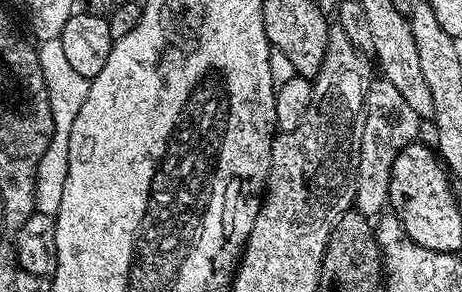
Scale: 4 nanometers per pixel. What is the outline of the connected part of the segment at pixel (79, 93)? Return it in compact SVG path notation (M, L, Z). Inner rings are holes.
M59 39L42 41L37 51L45 90L49 94L49 110L53 110L53 138L49 138L49 146L45 154L41 154L41 162L37 162L35 211L56 216L61 206L61 194L65 191L65 178L69 174L69 134L73 130L73 118L77 118L77 110L81 110L81 102L85 102L89 94L89 82L73 70Z

